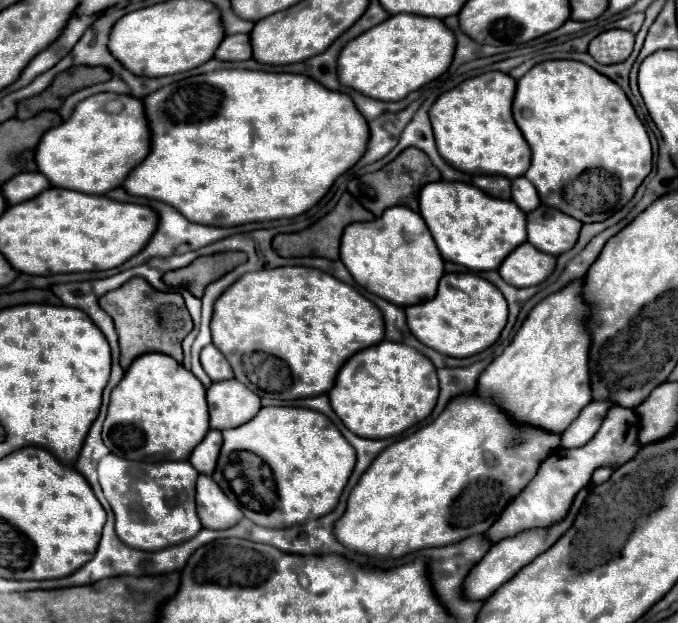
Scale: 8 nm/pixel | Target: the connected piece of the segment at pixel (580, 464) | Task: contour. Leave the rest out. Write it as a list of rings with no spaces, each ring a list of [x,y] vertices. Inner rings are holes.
[[[616,406],[608,412],[598,434],[588,444],[570,450],[558,448],[556,452],[552,452],[552,456],[548,456],[548,460],[544,460],[544,464],[540,466],[536,480],[532,480],[532,484],[528,484],[528,488],[524,488],[524,492],[516,500],[512,500],[512,504],[508,504],[508,508],[504,508],[504,516],[496,520],[496,524],[486,532],[486,536],[492,542],[498,542],[502,538],[520,534],[522,530],[540,528],[540,526],[544,528],[548,524],[554,524],[556,520],[562,520],[574,496],[584,486],[588,486],[590,476],[598,466],[618,468],[618,464],[630,460],[636,454],[636,448],[640,448],[638,424],[640,424],[638,416],[630,408]]]

